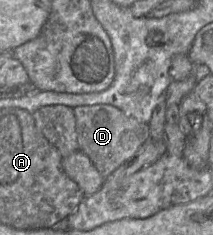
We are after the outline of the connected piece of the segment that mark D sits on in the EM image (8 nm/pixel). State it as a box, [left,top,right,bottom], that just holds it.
[74,104,150,178]

